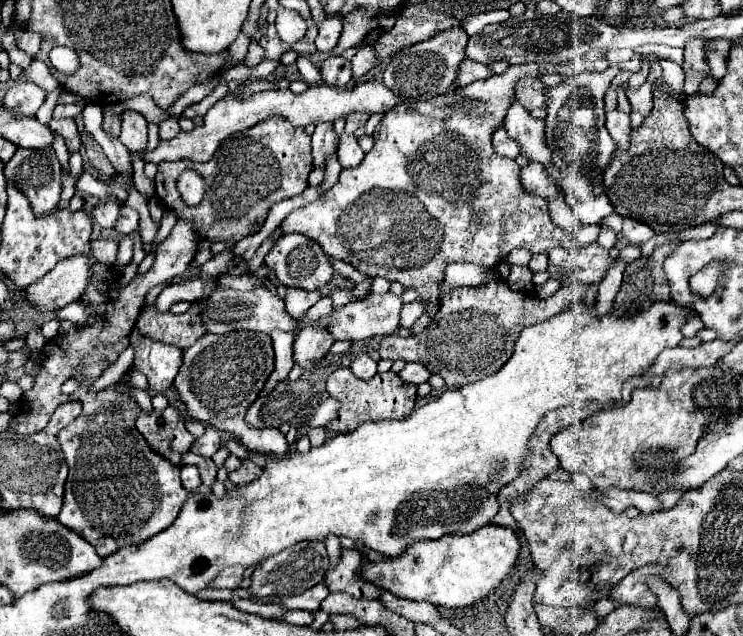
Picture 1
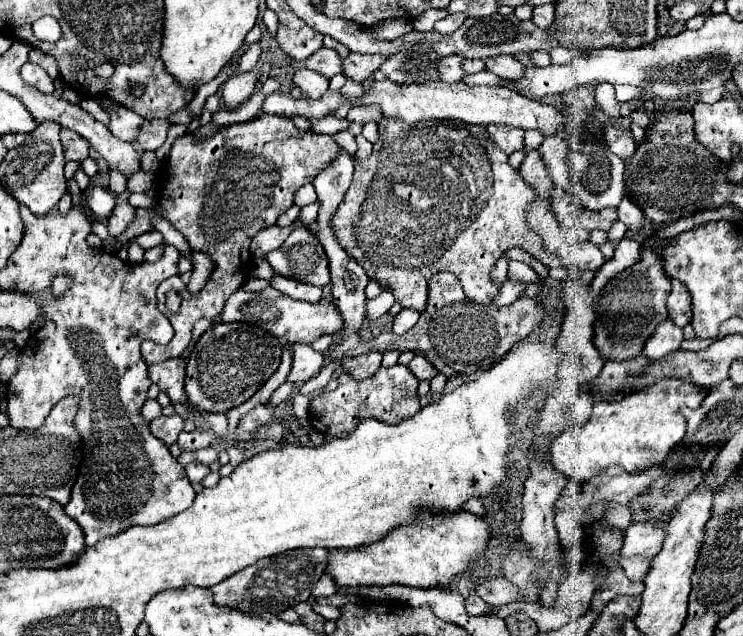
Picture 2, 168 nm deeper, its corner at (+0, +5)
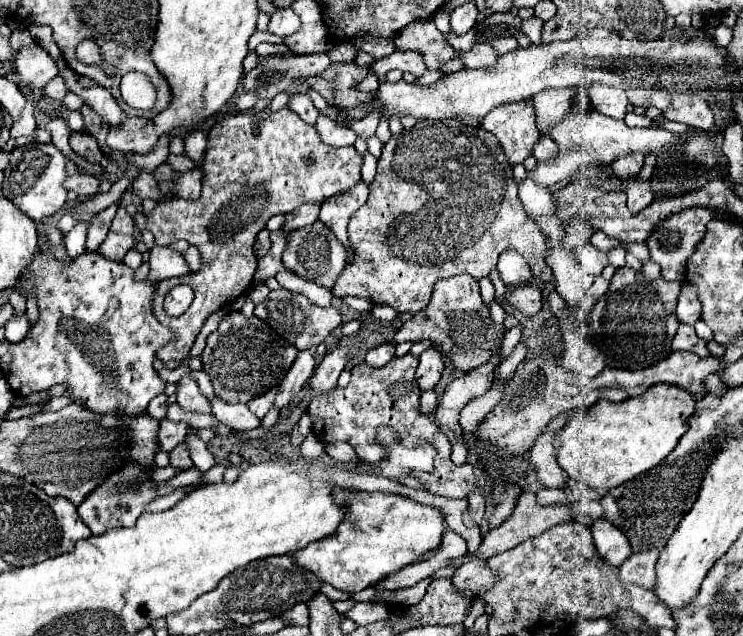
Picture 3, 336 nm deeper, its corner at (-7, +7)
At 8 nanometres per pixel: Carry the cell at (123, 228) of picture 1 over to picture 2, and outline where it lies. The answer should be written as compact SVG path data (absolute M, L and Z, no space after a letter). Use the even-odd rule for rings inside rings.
M118 203L116 211L112 211L112 215L108 217L110 235L124 233L126 227L134 221L134 217L136 217L136 207L132 207L130 203Z

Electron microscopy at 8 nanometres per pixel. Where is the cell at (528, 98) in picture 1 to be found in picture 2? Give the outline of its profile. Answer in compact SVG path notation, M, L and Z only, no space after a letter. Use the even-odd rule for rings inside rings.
M500 55L496 59L486 59L486 69L494 75L510 81L520 81L524 77L522 63L512 55Z

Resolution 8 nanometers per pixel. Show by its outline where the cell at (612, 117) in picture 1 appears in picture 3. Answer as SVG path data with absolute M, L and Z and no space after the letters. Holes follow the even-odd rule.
M633 153L631 157L619 157L619 161L615 161L611 167L613 167L613 173L617 177L621 177L623 181L627 179L633 179L639 175L641 167L643 167L643 155L641 153Z

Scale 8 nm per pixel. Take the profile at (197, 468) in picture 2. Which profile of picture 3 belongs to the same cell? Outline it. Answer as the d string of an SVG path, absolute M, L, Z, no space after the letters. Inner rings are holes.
M189 429L187 437L185 437L185 443L187 443L189 455L191 455L195 467L197 467L199 471L207 471L207 469L211 469L211 467L215 465L215 459L213 459L213 455L209 453L207 445L205 445L195 433L197 433L197 429Z

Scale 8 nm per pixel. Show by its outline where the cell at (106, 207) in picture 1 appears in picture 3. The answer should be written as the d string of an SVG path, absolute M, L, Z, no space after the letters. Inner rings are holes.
M75 173L75 175L65 179L63 187L69 191L75 191L79 197L93 197L99 191L99 181L95 177L89 177L89 175Z

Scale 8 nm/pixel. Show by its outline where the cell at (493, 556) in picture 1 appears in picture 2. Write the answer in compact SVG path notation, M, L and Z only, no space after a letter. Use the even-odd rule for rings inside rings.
M458 511L452 519L424 519L420 527L396 527L388 539L380 539L380 543L370 543L368 547L354 547L352 551L330 551L328 561L328 575L336 581L336 585L406 585L418 589L432 589L432 587L452 587L456 579L460 579L468 567L478 559L484 557L490 549L492 529L484 523L482 517Z

